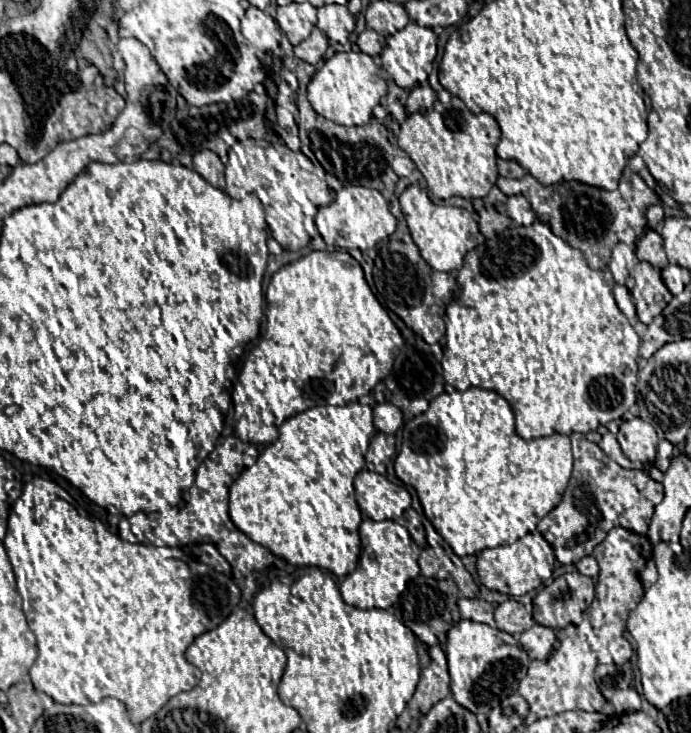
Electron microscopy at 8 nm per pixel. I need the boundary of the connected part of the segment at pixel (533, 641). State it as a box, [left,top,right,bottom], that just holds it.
[519,623,555,659]

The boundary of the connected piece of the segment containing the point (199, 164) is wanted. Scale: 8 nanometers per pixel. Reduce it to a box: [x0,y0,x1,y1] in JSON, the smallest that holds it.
[193,149,223,187]

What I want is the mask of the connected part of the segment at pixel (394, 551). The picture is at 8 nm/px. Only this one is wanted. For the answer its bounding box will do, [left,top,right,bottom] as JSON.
[339,519,421,609]

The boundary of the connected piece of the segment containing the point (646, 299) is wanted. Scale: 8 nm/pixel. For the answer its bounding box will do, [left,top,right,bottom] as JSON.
[635,261,671,323]

